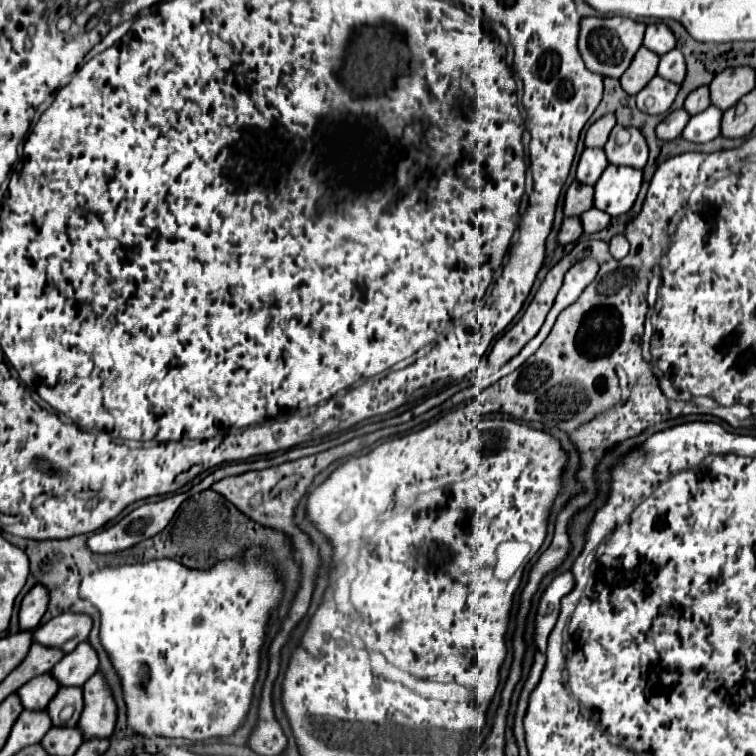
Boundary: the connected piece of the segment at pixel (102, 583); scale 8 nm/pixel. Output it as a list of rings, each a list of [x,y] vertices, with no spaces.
[[[258,544],[242,552],[242,556],[232,556],[226,560],[220,560],[218,564],[198,570],[198,568],[186,568],[184,564],[172,560],[172,558],[160,558],[160,560],[150,560],[142,564],[120,564],[120,566],[102,566],[94,572],[90,572],[78,586],[78,596],[86,602],[90,602],[98,612],[100,612],[100,644],[104,646],[110,662],[114,664],[120,686],[122,686],[122,696],[126,702],[126,718],[128,718],[128,728],[142,736],[142,738],[152,738],[152,736],[162,736],[162,738],[186,738],[192,742],[200,740],[210,740],[210,738],[222,738],[222,736],[232,736],[238,732],[238,726],[242,726],[248,718],[248,710],[252,706],[254,698],[254,686],[258,682],[258,670],[260,670],[260,652],[270,628],[270,622],[274,614],[278,612],[282,600],[284,600],[284,576],[278,570],[276,564],[266,560],[268,548]]]

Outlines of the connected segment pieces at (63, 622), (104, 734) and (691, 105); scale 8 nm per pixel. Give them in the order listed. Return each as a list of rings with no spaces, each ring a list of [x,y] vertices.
[[[68,612],[68,614],[60,614],[58,618],[52,618],[44,626],[38,626],[32,632],[32,640],[40,646],[58,648],[64,654],[68,654],[88,638],[90,628],[92,628],[92,620],[88,616]]]
[[[94,674],[84,686],[84,712],[80,716],[78,728],[84,740],[108,738],[116,724],[116,702],[104,682],[102,674]]]
[[[708,86],[696,88],[694,92],[690,92],[688,98],[686,98],[686,102],[684,102],[684,110],[686,110],[690,116],[696,116],[698,112],[704,112],[708,106],[710,106]]]

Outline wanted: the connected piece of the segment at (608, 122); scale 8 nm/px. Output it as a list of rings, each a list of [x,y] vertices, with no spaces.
[[[606,114],[600,120],[596,120],[584,136],[584,146],[586,148],[602,148],[608,140],[610,130],[614,128],[614,124],[616,124],[616,118],[612,114]]]

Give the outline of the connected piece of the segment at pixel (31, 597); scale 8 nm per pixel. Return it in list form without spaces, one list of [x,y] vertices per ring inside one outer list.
[[[36,584],[22,600],[18,618],[20,618],[20,630],[34,630],[40,624],[40,618],[44,616],[48,606],[48,590],[40,584]]]

